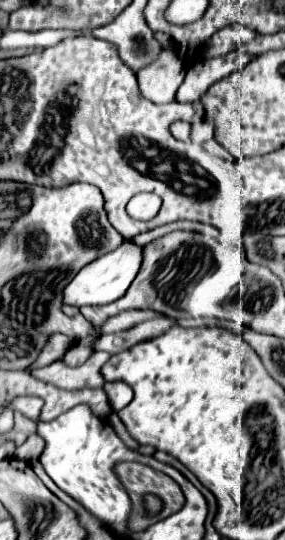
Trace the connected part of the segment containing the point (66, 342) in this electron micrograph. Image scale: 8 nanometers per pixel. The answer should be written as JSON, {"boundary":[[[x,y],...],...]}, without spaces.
{"boundary":[[[54,334],[54,336],[50,336],[46,348],[42,350],[42,354],[40,354],[38,360],[34,362],[34,366],[30,366],[30,370],[32,370],[32,368],[46,366],[46,364],[52,364],[52,362],[56,362],[56,360],[62,360],[62,356],[68,352],[68,348],[70,348],[72,344],[74,344],[74,338],[68,338],[68,336],[64,336],[64,334]]]}

